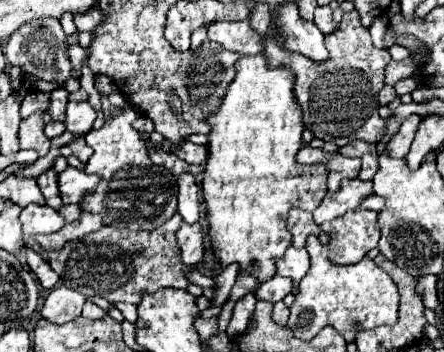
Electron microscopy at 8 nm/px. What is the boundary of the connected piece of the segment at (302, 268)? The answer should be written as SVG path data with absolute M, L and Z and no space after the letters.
M289 246L287 252L281 258L277 258L275 266L277 266L279 276L285 276L285 278L291 278L293 282L299 282L309 270L309 254L305 248Z

